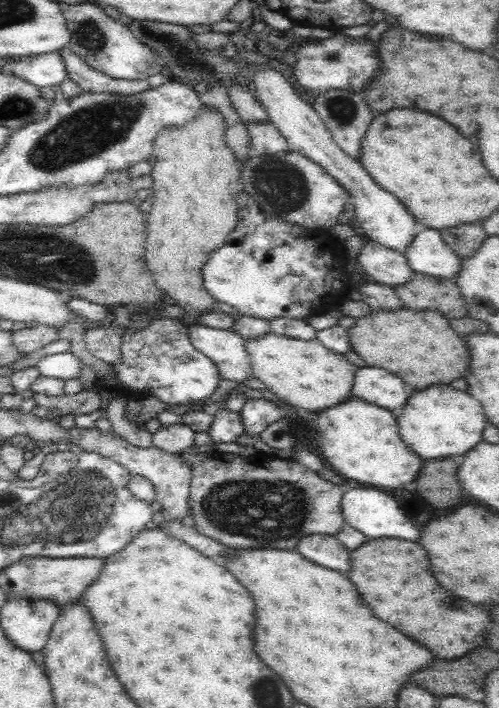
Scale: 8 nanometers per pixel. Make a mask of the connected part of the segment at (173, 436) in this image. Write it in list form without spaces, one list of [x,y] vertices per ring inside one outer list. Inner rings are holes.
[[[181,423],[162,425],[154,424],[151,433],[151,446],[176,455],[177,452],[192,446],[193,434],[189,426]]]

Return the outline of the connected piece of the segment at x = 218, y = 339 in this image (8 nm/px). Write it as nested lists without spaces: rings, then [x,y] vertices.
[[[192,323],[191,325],[187,325],[187,335],[190,344],[200,354],[206,355],[206,358],[209,358],[217,366],[220,379],[229,378],[230,380],[241,382],[244,378],[251,378],[251,376],[249,376],[250,367],[248,366],[243,338],[238,336],[234,331],[226,331],[211,326]]]

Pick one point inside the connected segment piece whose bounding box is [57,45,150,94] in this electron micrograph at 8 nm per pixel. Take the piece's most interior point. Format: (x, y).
(90, 80)

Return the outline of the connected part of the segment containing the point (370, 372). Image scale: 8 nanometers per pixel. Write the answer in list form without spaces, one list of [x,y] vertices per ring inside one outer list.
[[[376,366],[354,369],[349,396],[393,412],[406,402],[402,380]]]

